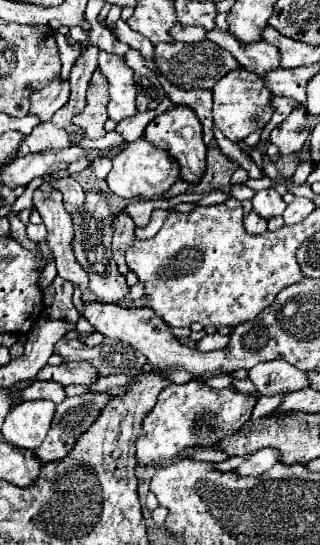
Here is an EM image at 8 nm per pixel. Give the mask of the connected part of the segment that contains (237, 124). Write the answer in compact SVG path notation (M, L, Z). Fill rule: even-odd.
M243 66L229 70L229 74L225 74L213 88L213 120L215 126L231 140L231 142L240 142L249 136L251 132L265 128L265 124L269 122L273 108L271 108L271 92L265 86L265 80L249 70L245 70Z

